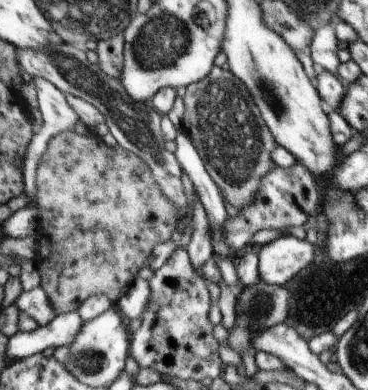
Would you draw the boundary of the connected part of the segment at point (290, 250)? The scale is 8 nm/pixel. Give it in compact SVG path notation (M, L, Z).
M279 236L256 249L258 277L272 286L285 283L309 263L309 243L294 236Z

